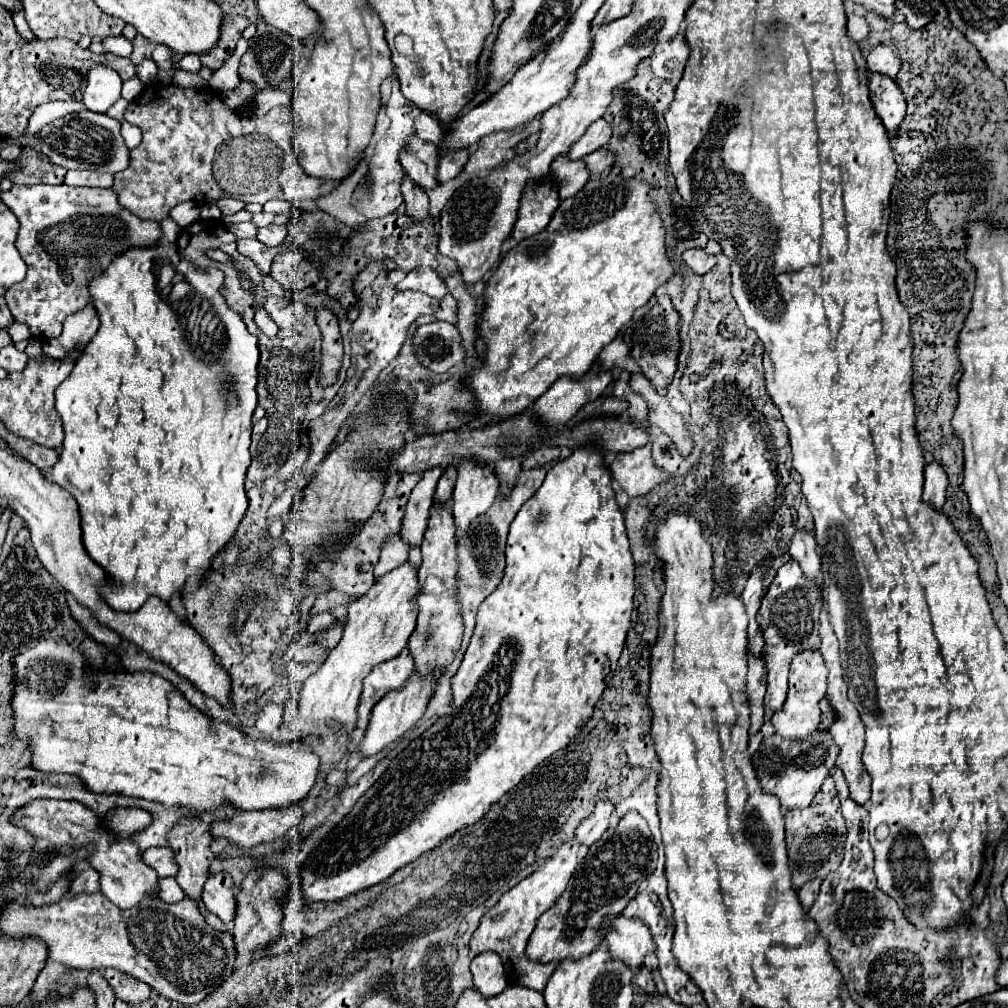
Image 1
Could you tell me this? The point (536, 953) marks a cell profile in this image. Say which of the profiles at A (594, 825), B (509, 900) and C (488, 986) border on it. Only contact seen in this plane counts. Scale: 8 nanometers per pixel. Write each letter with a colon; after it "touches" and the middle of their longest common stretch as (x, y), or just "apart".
A: touches (601, 835)
B: touches (539, 917)
C: apart

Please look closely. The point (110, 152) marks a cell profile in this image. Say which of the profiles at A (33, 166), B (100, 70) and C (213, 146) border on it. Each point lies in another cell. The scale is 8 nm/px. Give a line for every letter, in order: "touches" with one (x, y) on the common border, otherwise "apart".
A: touches (50, 159)
B: touches (95, 111)
C: touches (127, 163)

